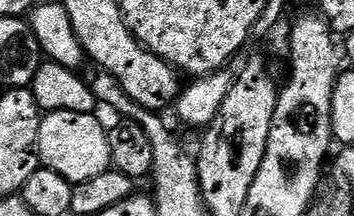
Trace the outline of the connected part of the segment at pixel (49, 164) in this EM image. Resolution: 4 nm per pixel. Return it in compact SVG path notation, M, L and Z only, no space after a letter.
M53 111L46 114L39 132L39 159L42 168L57 171L72 186L85 183L85 179L108 172L111 169L108 130L98 121L95 113L77 111Z

